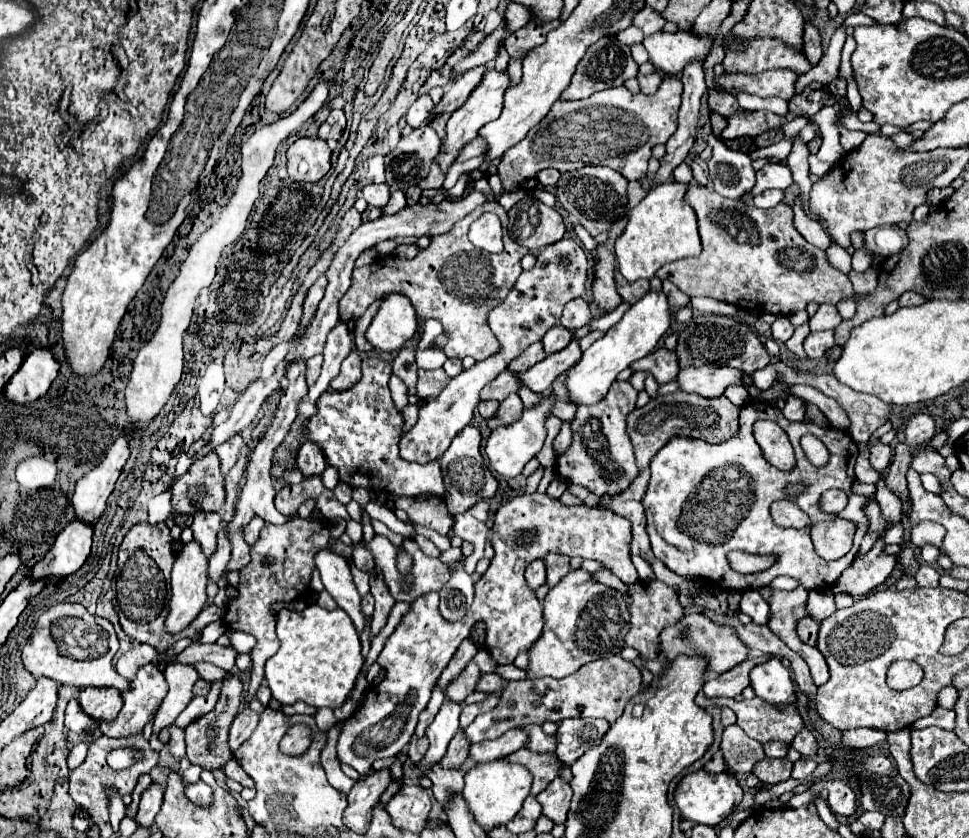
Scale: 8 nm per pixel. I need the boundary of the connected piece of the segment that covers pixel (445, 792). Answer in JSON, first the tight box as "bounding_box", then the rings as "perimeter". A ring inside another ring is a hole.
{"bounding_box":[427,758,475,807],"perimeter":[[[467,758],[463,765],[457,770],[441,769],[441,767],[429,769],[427,777],[433,781],[431,791],[433,791],[433,795],[435,795],[435,799],[437,799],[439,805],[445,807],[445,803],[447,803],[453,795],[457,795],[457,793],[463,791],[464,775],[474,765],[475,762]]]}

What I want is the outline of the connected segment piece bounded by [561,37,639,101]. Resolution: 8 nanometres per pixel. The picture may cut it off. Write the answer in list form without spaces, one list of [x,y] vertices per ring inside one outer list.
[[[603,37],[597,43],[593,43],[585,57],[579,61],[577,71],[569,83],[569,87],[561,93],[563,101],[573,101],[573,99],[585,99],[597,91],[603,91],[607,87],[617,87],[623,85],[625,79],[635,77],[637,75],[637,63],[631,59],[629,47],[625,43],[621,43],[617,37]]]

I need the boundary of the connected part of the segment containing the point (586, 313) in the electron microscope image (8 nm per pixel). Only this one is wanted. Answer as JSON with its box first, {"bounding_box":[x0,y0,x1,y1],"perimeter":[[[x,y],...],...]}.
{"bounding_box":[561,299,593,329],"perimeter":[[[573,299],[565,305],[563,317],[561,317],[561,325],[567,329],[579,329],[583,325],[587,325],[593,319],[589,303],[583,299]]]}

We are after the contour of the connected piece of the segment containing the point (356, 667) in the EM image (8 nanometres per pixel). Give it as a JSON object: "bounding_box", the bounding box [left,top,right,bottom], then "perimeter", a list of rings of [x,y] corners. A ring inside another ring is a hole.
{"bounding_box":[265,605,363,709],"perimeter":[[[309,605],[299,613],[281,609],[277,615],[277,637],[281,647],[265,665],[265,679],[273,699],[281,705],[303,701],[317,709],[341,707],[363,667],[361,643],[349,615],[341,613],[341,609],[327,611],[319,605]]]}

